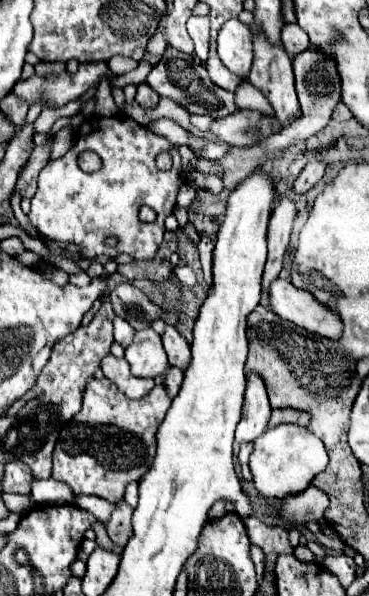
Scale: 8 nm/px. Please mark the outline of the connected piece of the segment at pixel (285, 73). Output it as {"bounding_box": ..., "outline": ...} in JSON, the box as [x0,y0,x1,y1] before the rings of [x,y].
{"bounding_box":[248,38,300,128],"outline":[[[254,38],[254,64],[248,76],[248,82],[252,82],[272,104],[276,118],[280,120],[280,124],[284,128],[288,128],[290,124],[294,124],[300,116],[300,104],[296,98],[296,90],[294,90],[294,74],[292,74],[292,60],[286,54],[284,48],[280,46],[268,46],[268,42],[264,42],[264,38]]]}

